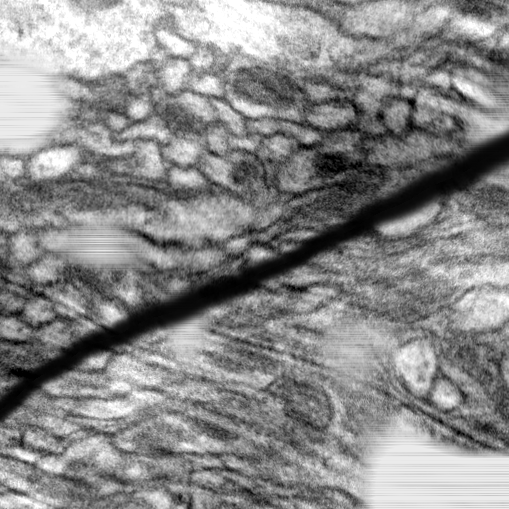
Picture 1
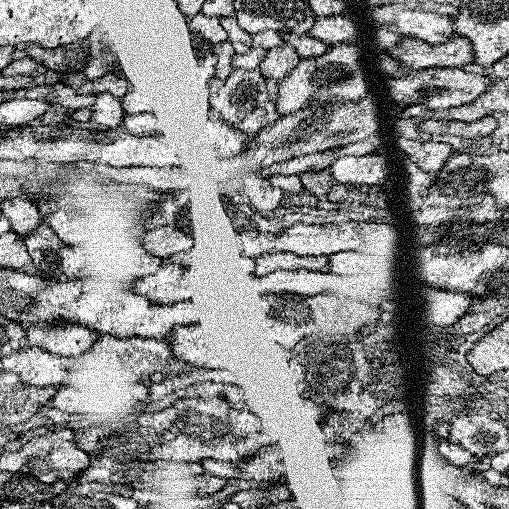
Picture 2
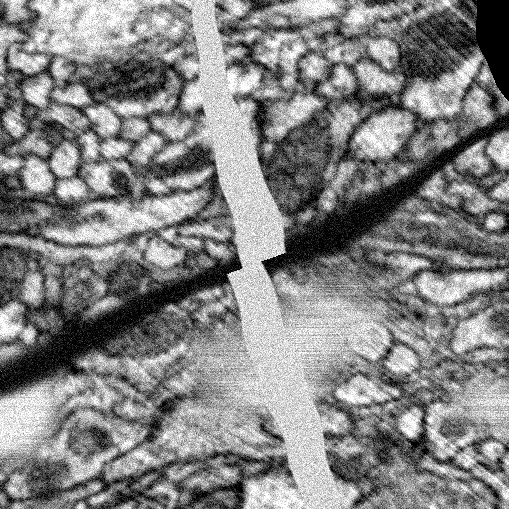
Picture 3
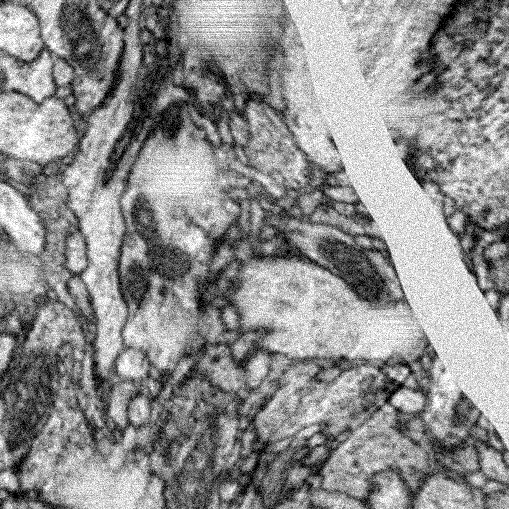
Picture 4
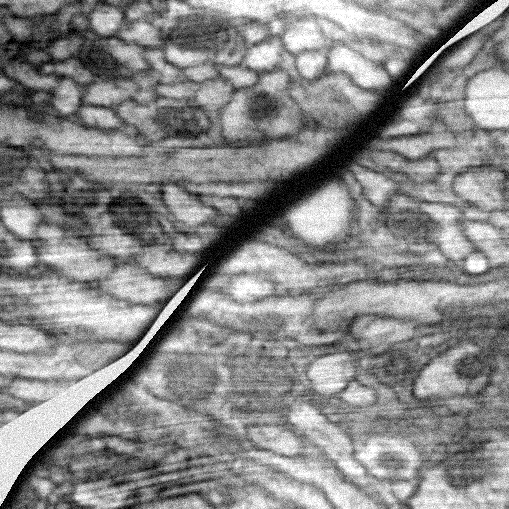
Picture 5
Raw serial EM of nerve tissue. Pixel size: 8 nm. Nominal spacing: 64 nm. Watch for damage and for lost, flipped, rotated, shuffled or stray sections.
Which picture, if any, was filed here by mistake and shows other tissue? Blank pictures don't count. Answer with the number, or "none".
4

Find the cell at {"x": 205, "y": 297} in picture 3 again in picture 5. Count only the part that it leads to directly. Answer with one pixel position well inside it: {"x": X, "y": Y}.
{"x": 247, "y": 289}

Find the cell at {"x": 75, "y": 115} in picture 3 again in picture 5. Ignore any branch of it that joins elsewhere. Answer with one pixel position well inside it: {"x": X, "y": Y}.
{"x": 109, "y": 57}

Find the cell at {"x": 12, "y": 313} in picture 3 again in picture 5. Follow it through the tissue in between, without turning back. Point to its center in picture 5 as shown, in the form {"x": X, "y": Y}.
{"x": 20, "y": 218}

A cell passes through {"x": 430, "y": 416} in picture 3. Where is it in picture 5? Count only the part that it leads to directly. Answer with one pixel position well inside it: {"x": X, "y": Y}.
{"x": 389, "y": 457}

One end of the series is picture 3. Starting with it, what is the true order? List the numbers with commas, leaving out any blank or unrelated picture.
3, 1, 2, 5

